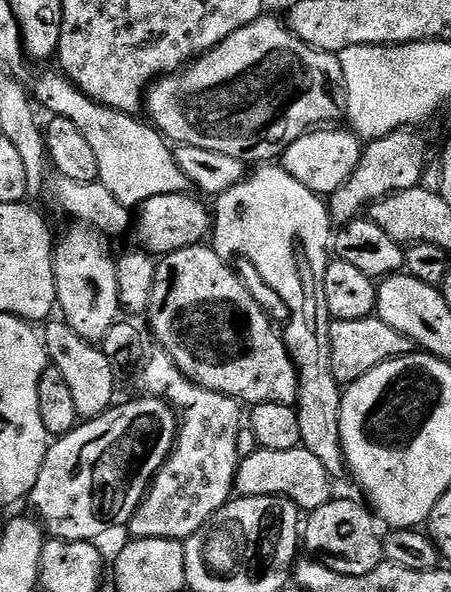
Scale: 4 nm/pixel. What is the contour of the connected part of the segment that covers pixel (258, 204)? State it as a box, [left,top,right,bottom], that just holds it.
[210,163,346,475]

